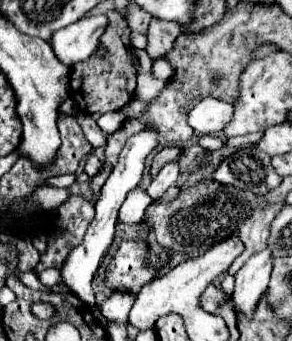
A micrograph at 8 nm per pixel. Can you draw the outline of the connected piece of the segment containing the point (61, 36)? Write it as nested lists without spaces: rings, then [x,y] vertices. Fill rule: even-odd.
[[[86,16],[58,30],[56,36],[52,36],[52,50],[56,58],[66,66],[74,66],[80,60],[90,58],[96,52],[106,26],[106,16]]]

